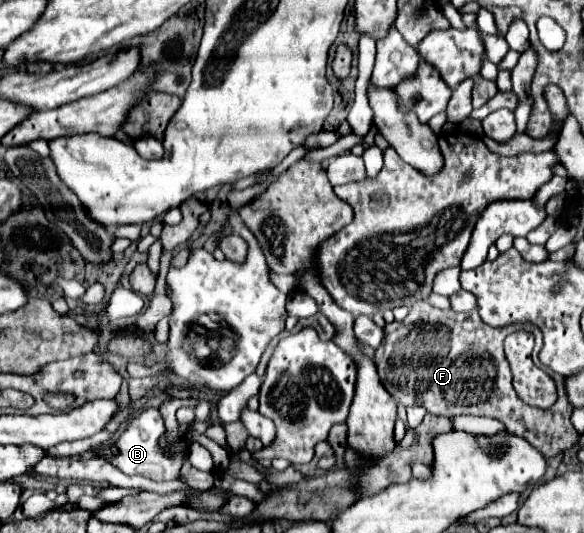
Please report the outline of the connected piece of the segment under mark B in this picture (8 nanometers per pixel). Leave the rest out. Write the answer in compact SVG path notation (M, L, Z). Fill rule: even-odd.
M148 407L144 409L140 415L136 415L134 419L128 421L126 429L122 431L122 435L114 441L116 453L106 457L106 461L110 465L114 465L116 469L120 469L124 475L142 475L148 477L152 481L170 481L170 479L178 479L180 475L180 467L182 467L182 455L184 455L184 441L176 443L176 459L168 459L164 457L164 453L158 447L158 439L164 435L164 421L158 409Z

